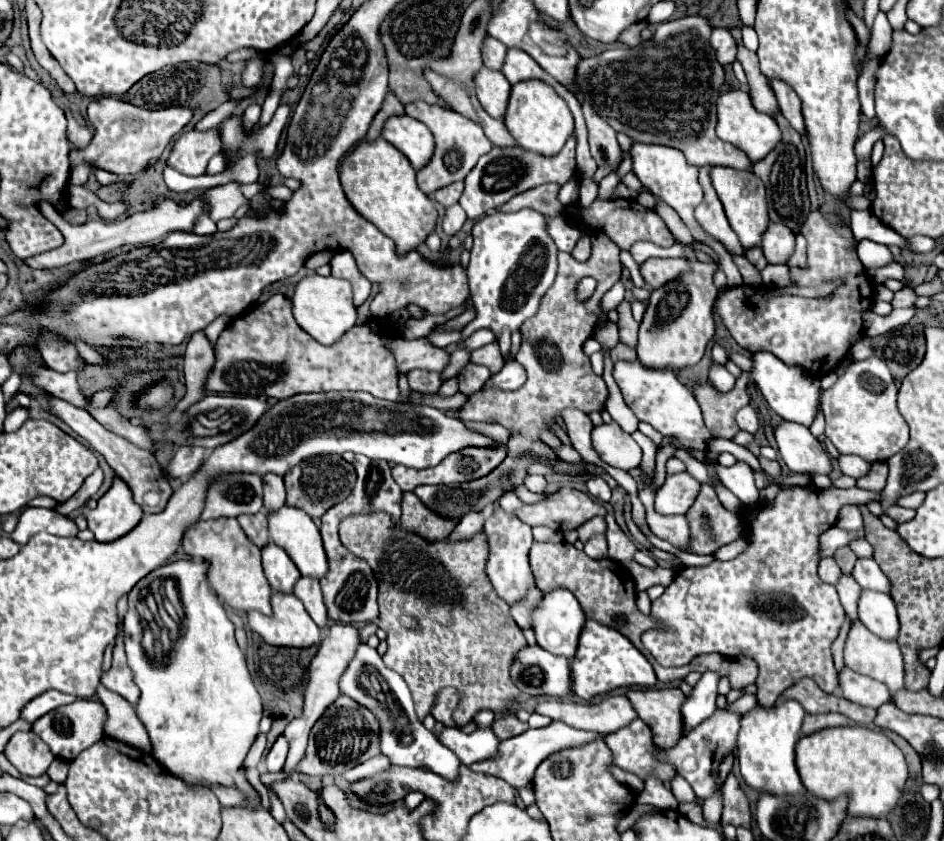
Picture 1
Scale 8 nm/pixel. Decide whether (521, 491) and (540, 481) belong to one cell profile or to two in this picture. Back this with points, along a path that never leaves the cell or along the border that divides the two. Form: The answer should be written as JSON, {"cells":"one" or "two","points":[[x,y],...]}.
{"cells":"two","points":[[524,485],[526,486],[526,488],[528,488],[528,490],[530,490],[530,492],[533,493],[547,492]]}

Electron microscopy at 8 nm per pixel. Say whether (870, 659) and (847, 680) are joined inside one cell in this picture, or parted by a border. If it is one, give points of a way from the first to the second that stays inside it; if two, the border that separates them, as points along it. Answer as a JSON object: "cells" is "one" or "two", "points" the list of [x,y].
{"cells":"two","points":[[846,666],[850,670],[858,672],[858,674],[863,674],[886,685],[891,701]]}

